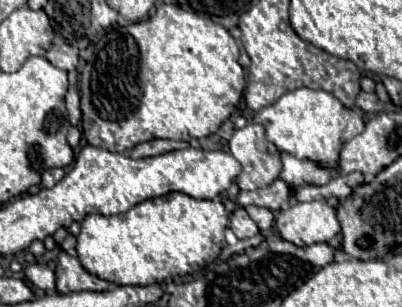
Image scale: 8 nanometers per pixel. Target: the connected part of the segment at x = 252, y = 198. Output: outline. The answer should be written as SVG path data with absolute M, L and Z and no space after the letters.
M275 181L271 187L255 189L255 191L239 191L237 203L239 205L259 205L271 211L281 211L287 209L287 195L289 195L289 185L283 181Z

